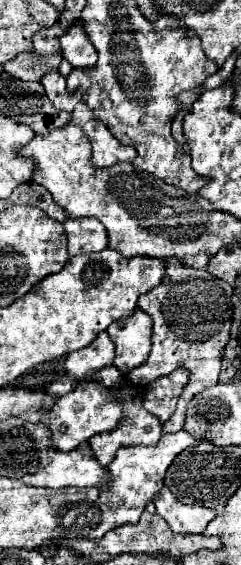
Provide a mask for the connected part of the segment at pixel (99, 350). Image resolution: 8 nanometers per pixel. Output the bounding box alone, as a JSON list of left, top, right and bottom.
[66,332,114,378]

